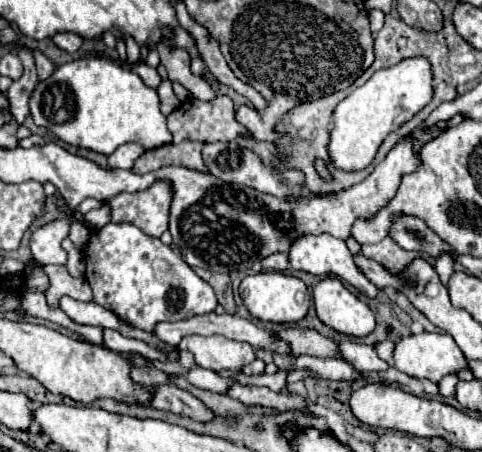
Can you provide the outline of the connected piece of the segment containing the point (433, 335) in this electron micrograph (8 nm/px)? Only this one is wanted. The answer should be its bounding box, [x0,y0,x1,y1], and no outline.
[394,332,466,382]

